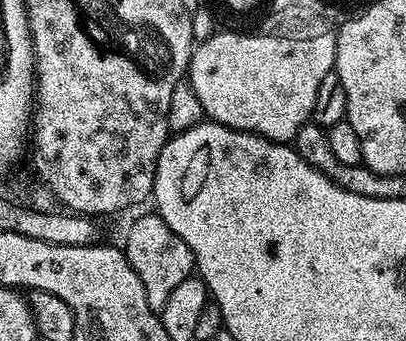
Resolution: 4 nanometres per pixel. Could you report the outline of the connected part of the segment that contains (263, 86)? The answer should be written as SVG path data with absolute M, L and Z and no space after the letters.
M221 31L211 35L209 39L201 40L190 57L188 82L196 97L200 97L200 105L204 105L206 119L223 123L237 131L263 135L265 139L272 139L276 143L294 140L298 130L311 122L312 105L316 105L320 81L324 81L324 77L335 70L337 38L330 33L311 40L298 40L286 35L237 35L234 31Z

